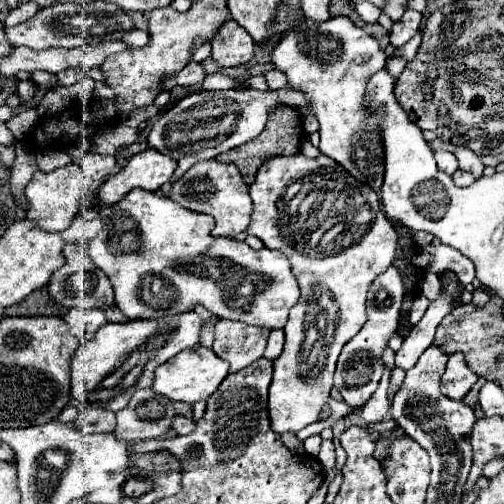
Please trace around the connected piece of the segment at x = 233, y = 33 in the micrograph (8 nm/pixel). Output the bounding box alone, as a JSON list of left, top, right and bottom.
[212,20,254,68]

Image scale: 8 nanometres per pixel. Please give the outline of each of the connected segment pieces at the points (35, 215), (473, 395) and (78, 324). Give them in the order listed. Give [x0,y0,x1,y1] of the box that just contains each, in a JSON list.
[[26,165,93,232],[463,377,486,418],[64,308,108,342]]

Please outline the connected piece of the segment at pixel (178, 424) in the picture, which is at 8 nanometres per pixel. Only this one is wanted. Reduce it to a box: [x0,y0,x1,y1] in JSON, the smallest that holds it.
[172,416,194,434]

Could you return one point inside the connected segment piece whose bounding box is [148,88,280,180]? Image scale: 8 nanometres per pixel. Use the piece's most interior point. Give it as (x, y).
(200, 126)

